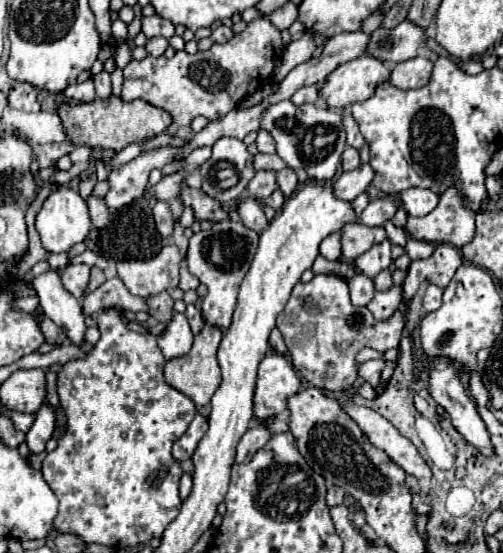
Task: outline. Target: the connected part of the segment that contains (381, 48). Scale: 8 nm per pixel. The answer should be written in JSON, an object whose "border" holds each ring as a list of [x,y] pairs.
{"border":[[[405,19],[391,31],[385,27],[375,29],[371,33],[371,41],[365,53],[395,65],[395,63],[417,57],[419,49],[423,49],[425,43],[427,43],[425,29]]]}

